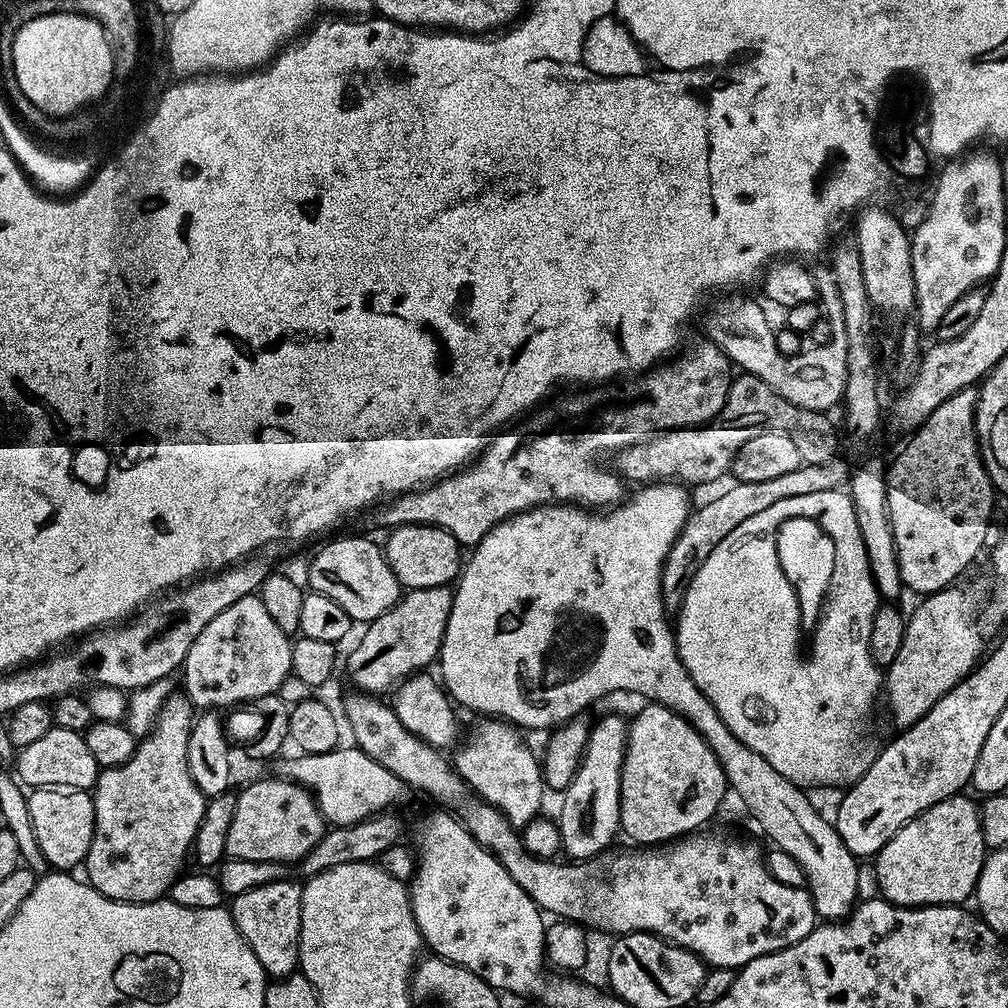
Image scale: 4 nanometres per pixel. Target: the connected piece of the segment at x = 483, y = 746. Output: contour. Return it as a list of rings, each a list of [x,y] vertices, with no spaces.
[[[484,718],[479,722],[481,724],[477,726],[476,733],[455,749],[455,770],[475,795],[494,805],[513,828],[523,830],[530,821],[541,815],[540,807],[544,804],[546,785],[541,761],[520,737],[523,736],[521,729],[507,720]]]

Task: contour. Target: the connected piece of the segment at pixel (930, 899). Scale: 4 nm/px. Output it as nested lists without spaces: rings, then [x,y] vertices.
[[[957,794],[946,798],[942,802],[938,802],[934,806],[930,806],[921,816],[915,816],[910,822],[906,822],[906,826],[902,826],[902,830],[898,830],[898,834],[894,834],[894,838],[890,838],[890,842],[886,842],[886,846],[882,846],[882,850],[877,852],[874,857],[876,863],[876,884],[880,887],[879,895],[883,899],[889,900],[892,904],[897,904],[899,908],[927,908],[929,904],[950,904],[960,906],[965,903],[964,899],[971,897],[976,890],[976,883],[980,877],[980,871],[986,859],[986,849],[984,846],[984,826],[980,822],[980,808],[965,794]]]

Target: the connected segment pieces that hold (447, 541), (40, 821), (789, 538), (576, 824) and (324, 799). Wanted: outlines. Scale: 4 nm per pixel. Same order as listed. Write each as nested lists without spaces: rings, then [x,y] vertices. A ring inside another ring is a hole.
[[[403,524],[387,533],[388,541],[383,541],[384,557],[392,573],[405,589],[442,588],[451,585],[462,571],[462,545],[446,530],[429,524]]]
[[[38,788],[27,793],[30,821],[45,860],[56,870],[76,870],[88,857],[90,842],[96,825],[94,802],[84,790]]]
[[[786,514],[786,518],[780,520],[780,556],[782,556],[782,562],[784,562],[784,568],[786,568],[788,576],[794,580],[796,588],[800,590],[800,600],[802,600],[802,608],[804,608],[804,620],[806,620],[806,622],[824,622],[824,616],[826,616],[830,604],[820,604],[820,598],[822,598],[822,596],[828,596],[828,594],[822,594],[822,592],[824,592],[824,588],[826,588],[828,576],[830,576],[830,574],[836,574],[836,568],[838,568],[838,544],[834,542],[832,536],[820,534],[820,518],[818,518],[818,516],[812,516],[812,514]]]
[[[604,716],[597,724],[591,725],[584,757],[580,759],[574,778],[563,789],[564,801],[558,815],[560,847],[569,861],[583,862],[607,853],[612,839],[621,835],[620,787],[629,729],[629,721],[620,716]]]
[[[336,748],[333,752],[321,750],[307,754],[296,754],[293,760],[280,764],[279,775],[293,780],[312,793],[313,800],[329,825],[357,824],[391,809],[406,793],[406,786],[386,766],[374,762],[361,748]]]

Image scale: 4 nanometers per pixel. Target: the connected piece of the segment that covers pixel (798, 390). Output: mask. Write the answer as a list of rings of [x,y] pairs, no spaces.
[[[740,294],[735,296],[738,297],[725,297],[726,300],[715,306],[706,322],[707,339],[718,345],[737,369],[760,378],[794,406],[823,412],[837,407],[848,382],[849,331],[846,330],[846,318],[843,318],[840,330],[830,326],[831,341],[801,349],[798,355],[784,355],[778,350],[775,327],[770,326],[763,308],[750,298],[742,298]]]

